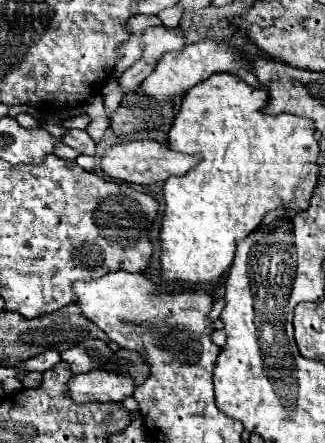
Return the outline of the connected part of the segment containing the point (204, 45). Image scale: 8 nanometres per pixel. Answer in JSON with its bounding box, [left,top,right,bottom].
[140,40,260,102]

